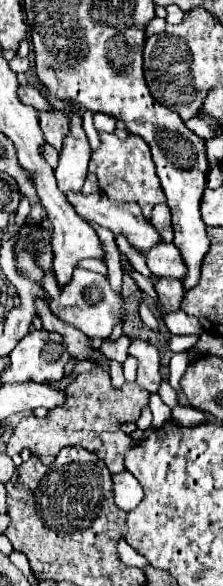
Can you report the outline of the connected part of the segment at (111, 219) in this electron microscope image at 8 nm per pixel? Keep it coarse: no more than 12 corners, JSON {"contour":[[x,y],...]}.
{"contour":[[65,194],[75,212],[147,254],[161,242],[137,204]]}

